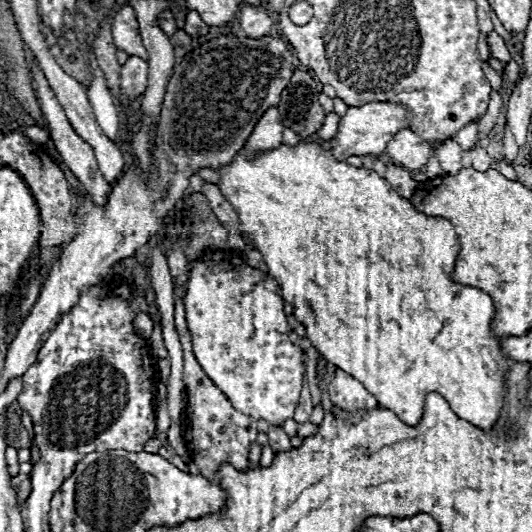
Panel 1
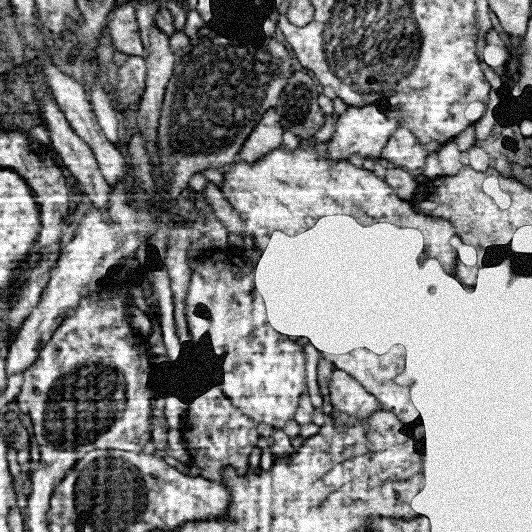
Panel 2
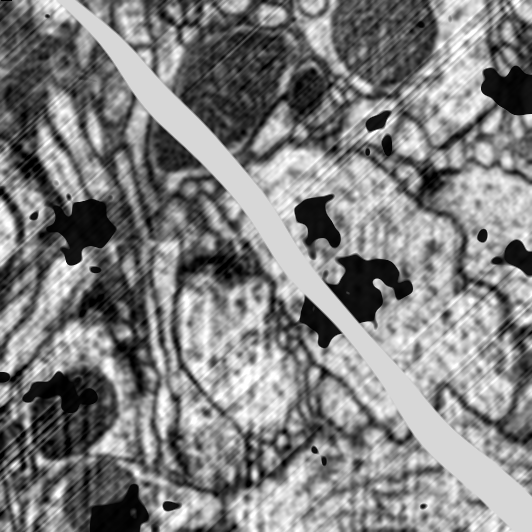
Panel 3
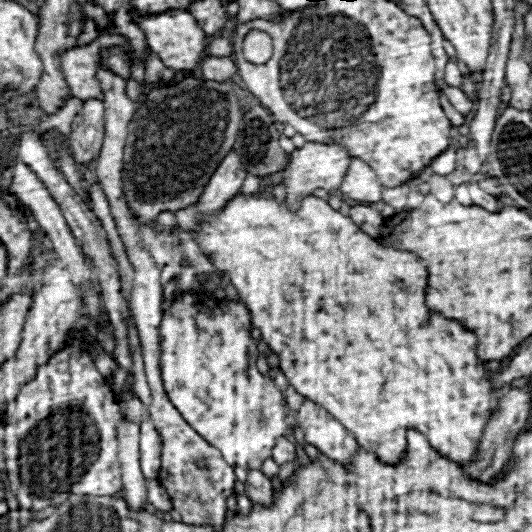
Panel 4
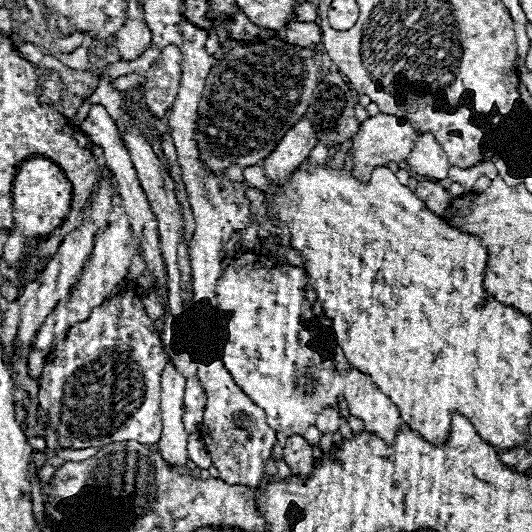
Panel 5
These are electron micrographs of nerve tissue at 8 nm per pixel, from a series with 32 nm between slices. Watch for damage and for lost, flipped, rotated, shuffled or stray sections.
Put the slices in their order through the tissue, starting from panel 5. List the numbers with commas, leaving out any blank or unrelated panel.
5, 4, 3, 2, 1

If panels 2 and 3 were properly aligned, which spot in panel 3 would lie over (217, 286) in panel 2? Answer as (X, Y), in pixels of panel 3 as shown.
(206, 296)

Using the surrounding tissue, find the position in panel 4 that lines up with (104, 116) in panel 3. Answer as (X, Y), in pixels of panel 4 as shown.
(76, 152)

